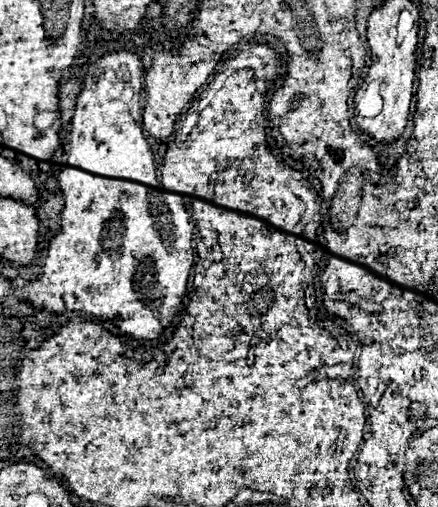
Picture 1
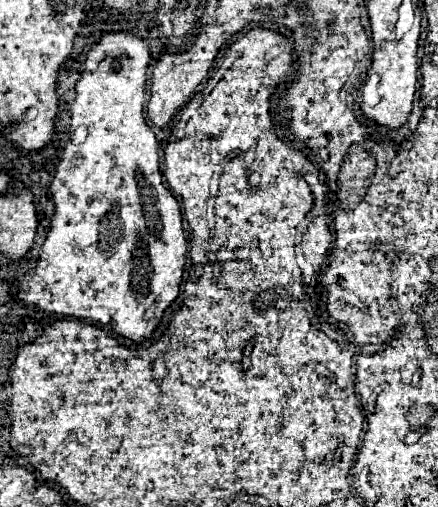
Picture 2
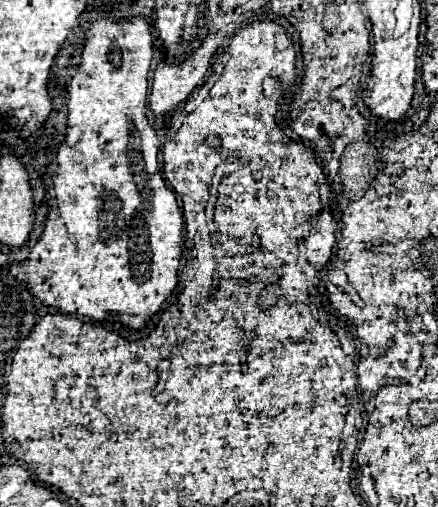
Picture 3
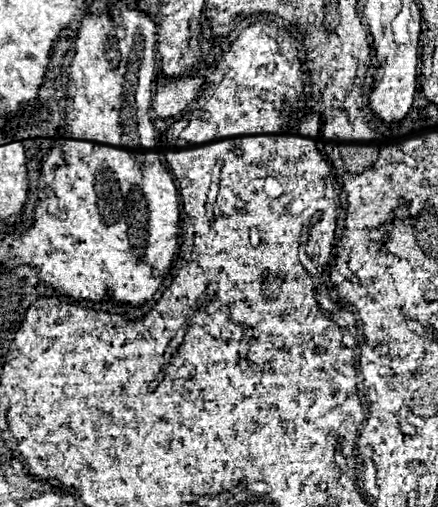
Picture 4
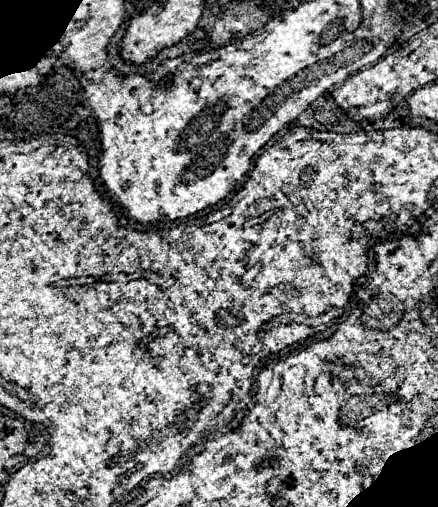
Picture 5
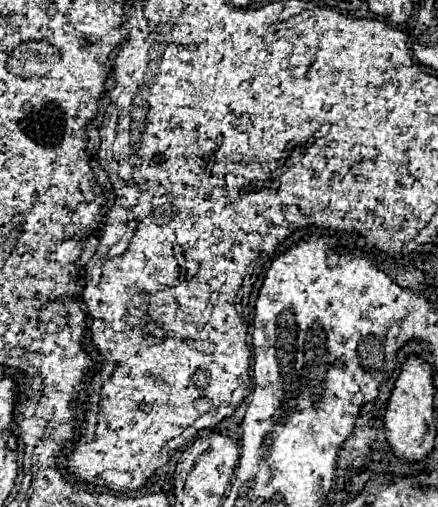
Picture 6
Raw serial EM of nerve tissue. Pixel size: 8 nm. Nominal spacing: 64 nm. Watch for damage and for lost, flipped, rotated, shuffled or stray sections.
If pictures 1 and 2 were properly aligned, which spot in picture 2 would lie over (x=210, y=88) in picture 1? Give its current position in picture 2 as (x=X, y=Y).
(x=213, y=81)

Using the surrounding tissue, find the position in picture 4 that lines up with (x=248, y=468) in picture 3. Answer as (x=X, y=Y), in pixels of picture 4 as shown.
(x=248, y=464)

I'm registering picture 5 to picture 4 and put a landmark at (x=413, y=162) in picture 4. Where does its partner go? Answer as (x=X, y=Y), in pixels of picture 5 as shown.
(x=395, y=366)

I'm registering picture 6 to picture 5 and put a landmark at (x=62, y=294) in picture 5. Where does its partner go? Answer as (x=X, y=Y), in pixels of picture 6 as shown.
(x=313, y=122)

